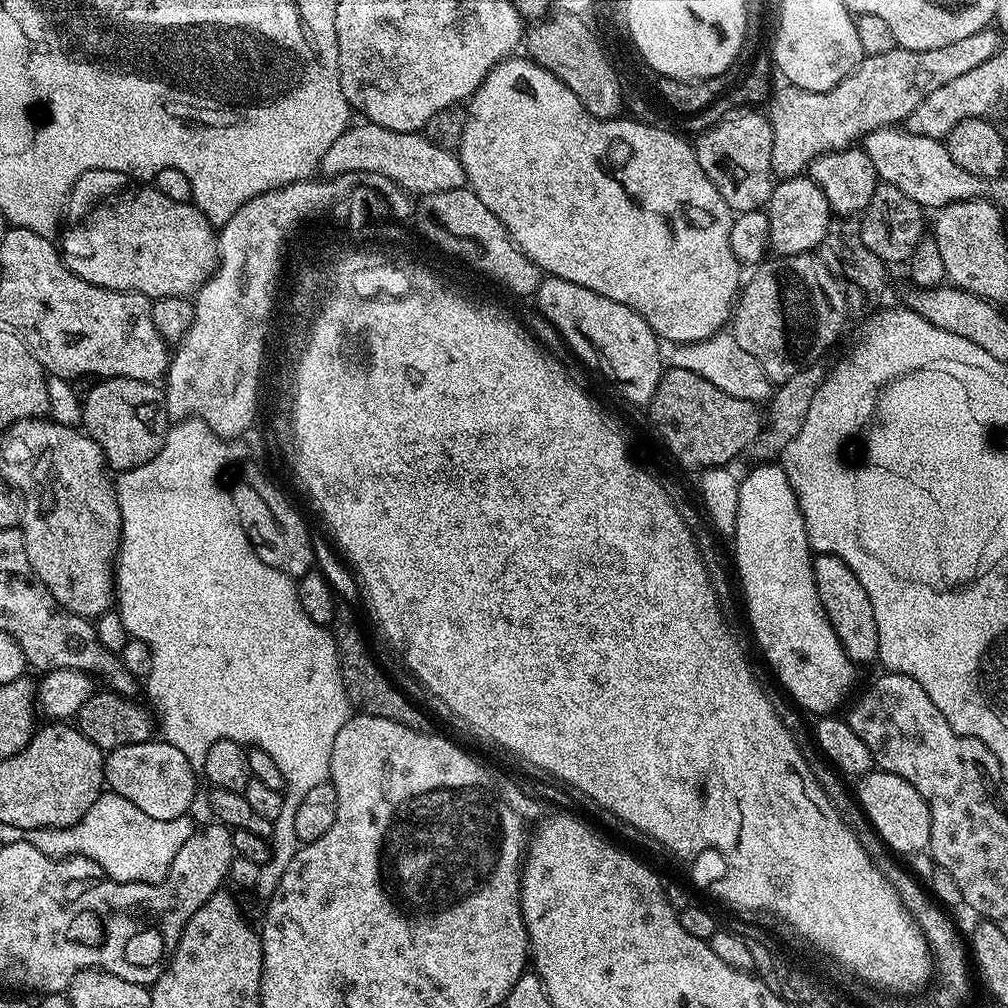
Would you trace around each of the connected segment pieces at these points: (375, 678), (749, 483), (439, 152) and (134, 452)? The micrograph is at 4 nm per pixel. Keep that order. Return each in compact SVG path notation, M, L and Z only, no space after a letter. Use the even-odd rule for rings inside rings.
M337 607L336 616L330 625L332 637L336 640L336 653L340 659L340 673L344 689L348 695L349 705L357 713L378 718L390 718L390 722L398 722L402 726L410 726L410 730L429 731L428 720L384 677L382 669L376 665L374 657L368 653L368 644L360 633L360 624L350 609Z
M760 462L757 468L750 469L745 476L742 476L738 490L738 522L736 523L734 543L736 543L736 568L740 571L740 588L744 591L744 604L748 607L748 620L752 623L752 632L756 635L756 644L760 647L761 654L768 659L773 674L780 679L781 686L792 695L792 700L798 707L805 708L808 712L820 712L816 714L835 713L837 711L835 708L847 698L848 691L851 690L852 683L856 680L858 668L846 654L842 642L838 642L838 634L834 634L834 626L818 598L818 586L814 582L814 570L812 569L814 553L808 547L808 535L802 518L802 510L798 506L794 486L790 486L790 478L785 474L779 463Z
M360 122L343 132L323 155L320 170L327 177L342 173L368 172L384 176L389 183L406 189L414 196L445 193L467 185L465 168L451 149L434 146L421 133L387 130L377 124Z
M114 376L101 379L83 397L83 431L102 450L107 467L117 473L142 466L158 454L168 436L170 417L164 393L155 383Z

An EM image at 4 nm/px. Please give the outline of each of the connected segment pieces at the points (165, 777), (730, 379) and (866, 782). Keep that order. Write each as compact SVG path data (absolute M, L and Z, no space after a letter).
M160 738L116 748L104 758L105 785L122 798L134 802L134 806L138 806L142 814L150 814L150 818L169 820L189 815L192 803L198 798L196 776L198 780L197 769L186 762L186 754Z
M728 330L715 332L710 338L693 344L661 343L660 358L665 365L690 370L694 374L714 382L714 386L718 386L718 390L722 390L734 398L764 402L774 392L773 381L768 379L762 366L758 366L758 358L754 358L754 354L746 354L746 350L742 350L742 346L738 346L738 342Z
M873 770L859 777L855 784L856 800L859 801L872 828L893 853L923 853L927 849L930 842L930 810L922 794L918 794L918 790L910 786L910 782L898 778L898 774Z

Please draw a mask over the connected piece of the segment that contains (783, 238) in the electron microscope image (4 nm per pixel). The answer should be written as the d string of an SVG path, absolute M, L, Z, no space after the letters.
M807 174L781 179L773 187L772 196L766 205L766 211L770 222L768 246L780 258L797 256L803 252L815 253L824 243L828 226L834 220L833 210L826 202L826 194L822 194L822 190L818 190L818 186L812 181L812 177Z

